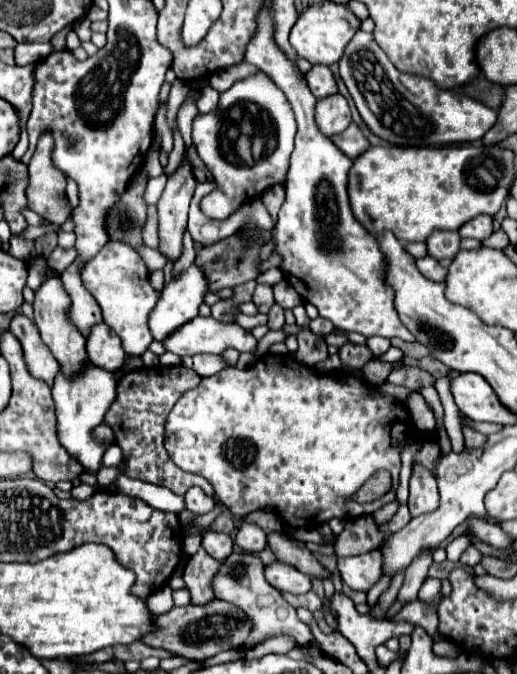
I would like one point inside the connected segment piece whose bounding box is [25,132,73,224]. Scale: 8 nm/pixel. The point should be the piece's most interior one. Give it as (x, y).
(46, 195)

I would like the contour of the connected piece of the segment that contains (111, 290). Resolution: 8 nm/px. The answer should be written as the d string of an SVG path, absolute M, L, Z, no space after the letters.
M109 240L105 248L97 256L93 256L85 264L85 268L81 268L81 278L83 286L93 294L93 298L101 306L105 324L115 330L115 334L121 338L125 352L141 356L153 342L147 328L147 318L159 300L159 292L151 288L149 272L135 248L119 240Z

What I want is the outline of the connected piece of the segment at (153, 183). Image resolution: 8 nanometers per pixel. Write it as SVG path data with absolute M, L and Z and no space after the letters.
M159 176L159 178L149 178L147 182L147 188L145 188L145 204L151 206L151 204L157 204L163 188L165 188L165 182L167 178L165 176Z

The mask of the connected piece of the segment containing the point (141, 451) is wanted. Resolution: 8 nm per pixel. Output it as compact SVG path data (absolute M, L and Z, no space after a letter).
M171 366L171 376L167 376L163 368L149 368L149 370L141 368L135 372L123 374L123 378L117 384L117 398L105 416L105 424L109 424L115 432L117 444L123 450L129 478L137 478L149 484L169 488L179 496L183 496L191 486L199 486L205 490L207 496L213 496L211 482L177 468L167 456L167 450L163 446L163 438L165 438L163 426L171 408L175 406L175 402L183 392L187 392L189 388L195 388L199 382L201 382L201 376L195 370L185 366Z

